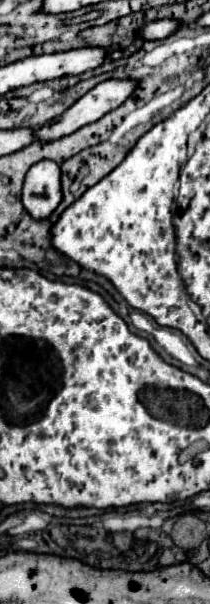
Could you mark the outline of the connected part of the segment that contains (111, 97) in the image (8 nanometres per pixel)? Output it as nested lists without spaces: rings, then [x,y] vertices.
[[[111,78],[111,80],[97,84],[85,96],[81,96],[61,118],[57,118],[55,122],[51,122],[47,126],[41,126],[39,140],[41,142],[57,140],[61,136],[73,134],[75,130],[79,130],[85,124],[97,122],[107,112],[119,108],[135,92],[137,86],[139,86],[139,82],[133,78],[125,78],[125,80]]]

